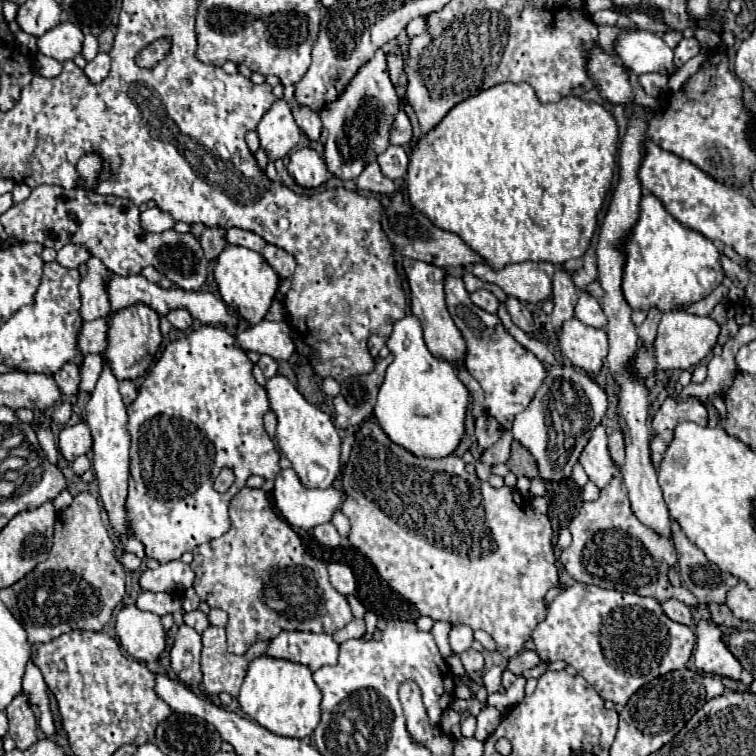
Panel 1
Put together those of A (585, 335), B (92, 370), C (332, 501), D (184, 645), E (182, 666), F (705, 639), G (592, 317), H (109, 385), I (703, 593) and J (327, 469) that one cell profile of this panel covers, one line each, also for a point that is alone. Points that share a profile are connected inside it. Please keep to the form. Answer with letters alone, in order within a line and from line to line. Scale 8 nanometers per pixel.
A
B
C
D E
F
G
H
I
J

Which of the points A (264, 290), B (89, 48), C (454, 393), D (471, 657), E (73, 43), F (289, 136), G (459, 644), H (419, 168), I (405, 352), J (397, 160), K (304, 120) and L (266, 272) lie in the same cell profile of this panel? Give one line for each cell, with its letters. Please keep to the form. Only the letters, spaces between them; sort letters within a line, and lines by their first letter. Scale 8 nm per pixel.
A L
B
C I
D
E
F
G
H
J
K

